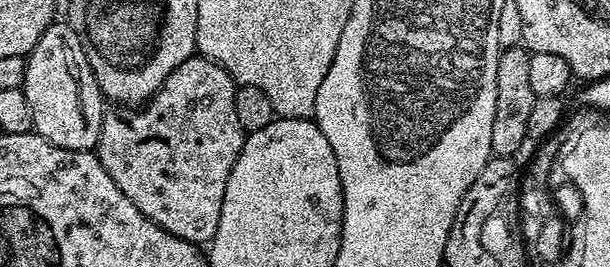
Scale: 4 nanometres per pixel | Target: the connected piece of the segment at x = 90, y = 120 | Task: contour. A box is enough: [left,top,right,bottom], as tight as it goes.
[22,22,105,152]

